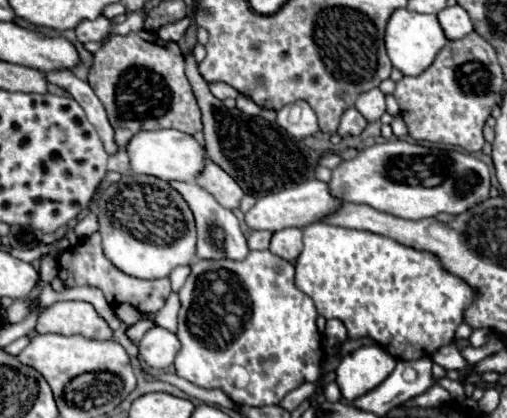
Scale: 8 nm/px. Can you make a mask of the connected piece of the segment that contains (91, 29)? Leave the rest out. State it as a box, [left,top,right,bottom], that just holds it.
[75,16,111,42]

